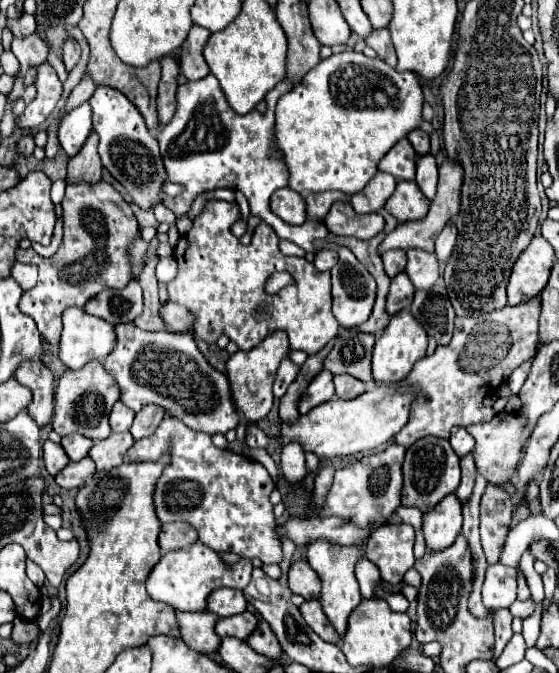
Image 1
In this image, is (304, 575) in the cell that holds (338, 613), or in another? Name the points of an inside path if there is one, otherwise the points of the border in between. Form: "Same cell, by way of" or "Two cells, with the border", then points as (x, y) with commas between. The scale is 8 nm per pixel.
Two cells, with the border (306, 559), (309, 562), (309, 565), (317, 572), (317, 575), (319, 575), (319, 579), (321, 579), (322, 581), (322, 589), (319, 600)

